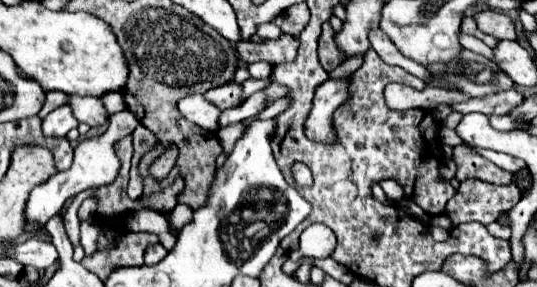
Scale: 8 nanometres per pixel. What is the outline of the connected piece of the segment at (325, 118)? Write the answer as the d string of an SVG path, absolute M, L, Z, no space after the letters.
M327 80L315 90L312 109L305 121L305 134L313 141L334 144L333 112L349 98L349 80Z

